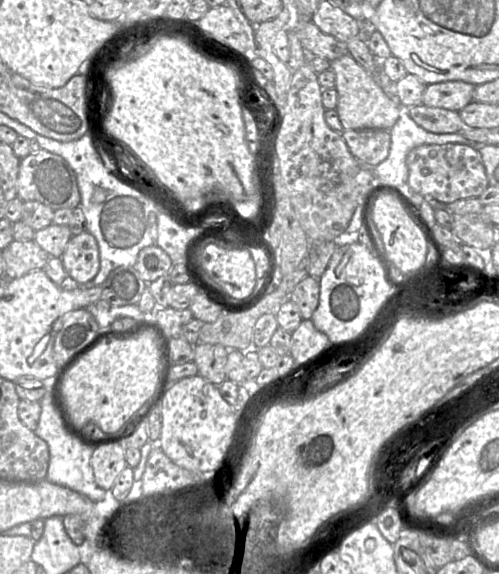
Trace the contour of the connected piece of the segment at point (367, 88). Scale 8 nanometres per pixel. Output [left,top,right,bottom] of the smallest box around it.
[331,53,402,130]

